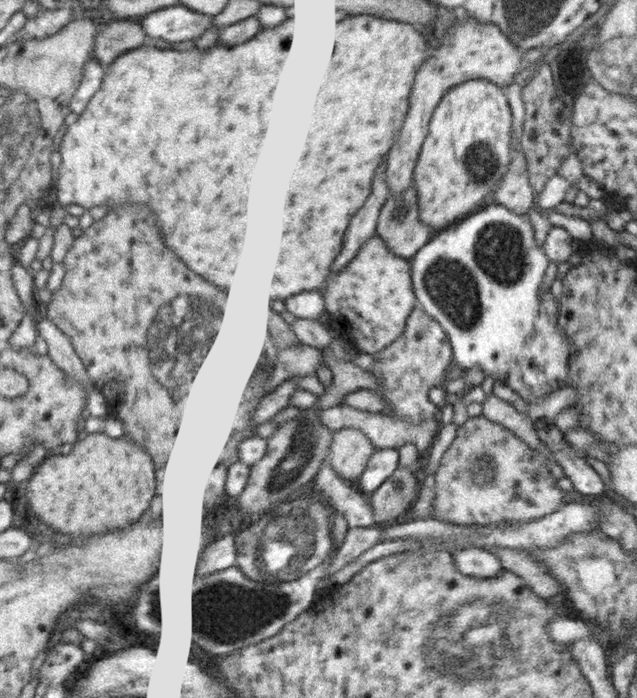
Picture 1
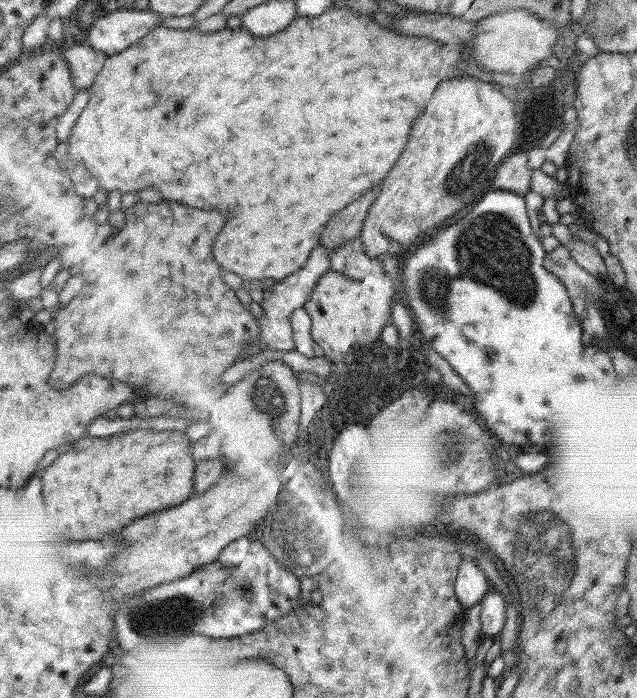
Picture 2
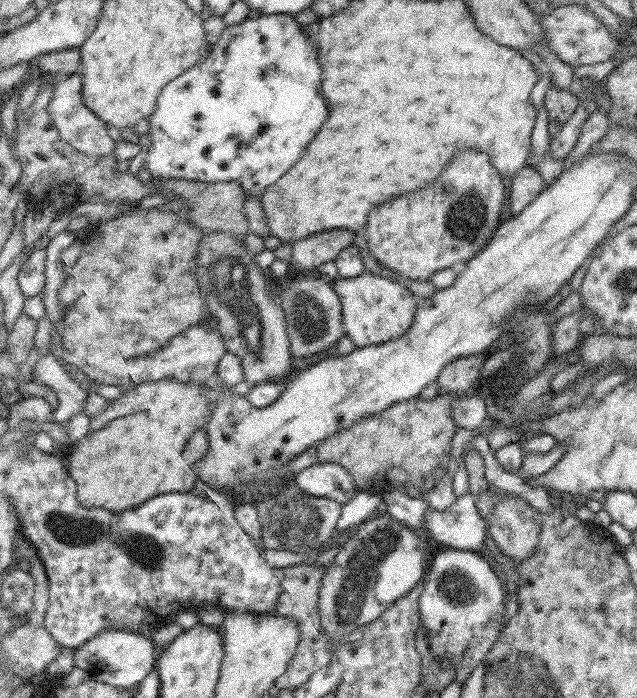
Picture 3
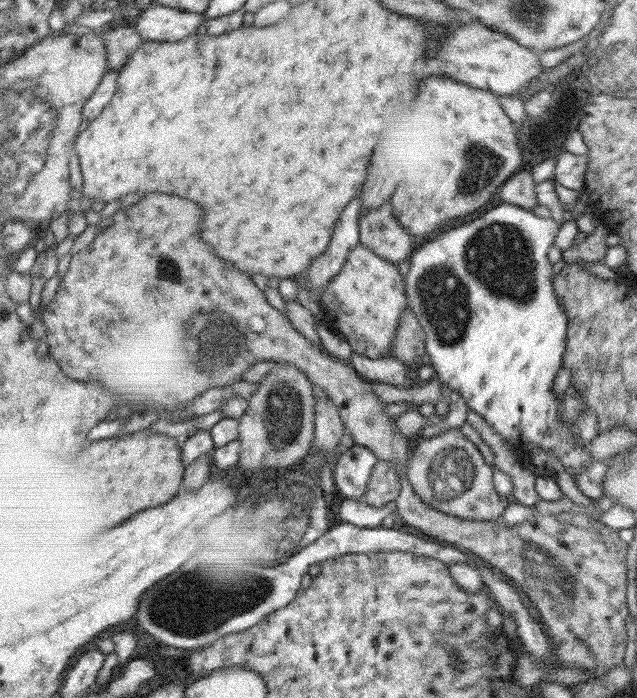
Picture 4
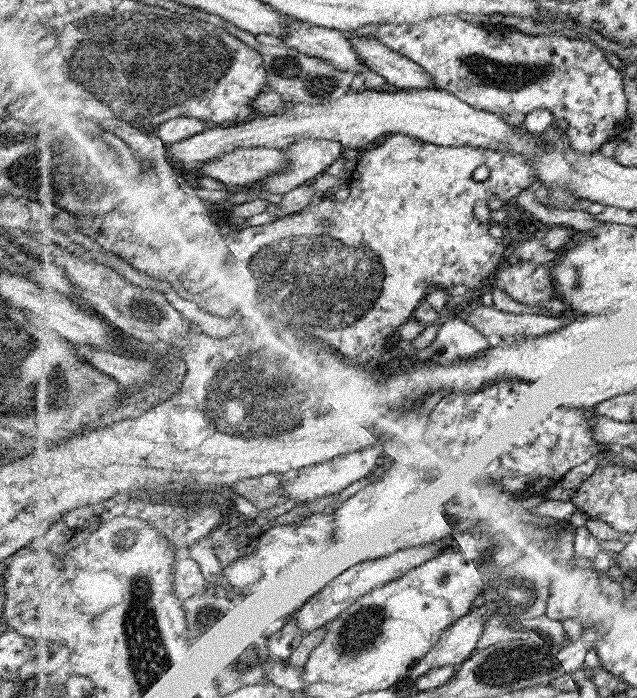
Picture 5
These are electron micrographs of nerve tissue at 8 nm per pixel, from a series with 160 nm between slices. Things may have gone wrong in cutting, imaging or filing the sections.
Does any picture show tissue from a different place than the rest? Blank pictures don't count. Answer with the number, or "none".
5

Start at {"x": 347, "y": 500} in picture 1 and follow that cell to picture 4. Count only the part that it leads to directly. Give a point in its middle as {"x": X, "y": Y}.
{"x": 359, "y": 513}

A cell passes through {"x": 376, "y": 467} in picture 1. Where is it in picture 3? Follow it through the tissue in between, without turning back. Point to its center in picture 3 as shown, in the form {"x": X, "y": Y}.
{"x": 330, "y": 481}

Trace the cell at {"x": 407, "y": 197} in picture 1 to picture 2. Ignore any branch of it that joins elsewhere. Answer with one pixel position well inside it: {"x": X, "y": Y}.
{"x": 353, "y": 260}

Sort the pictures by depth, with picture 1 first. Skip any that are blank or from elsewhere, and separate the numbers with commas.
1, 4, 2, 3

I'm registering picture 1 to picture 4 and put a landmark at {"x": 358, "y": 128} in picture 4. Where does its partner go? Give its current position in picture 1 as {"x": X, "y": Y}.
{"x": 383, "y": 146}

